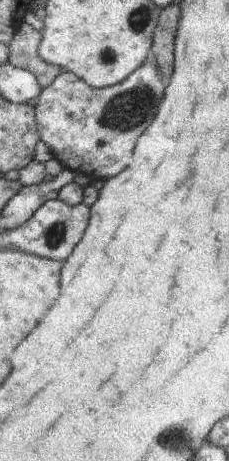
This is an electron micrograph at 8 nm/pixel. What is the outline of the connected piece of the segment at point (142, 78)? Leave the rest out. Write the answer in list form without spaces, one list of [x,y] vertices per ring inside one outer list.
[[[151,55],[146,63],[132,73],[126,81],[112,87],[95,88],[88,85],[72,72],[62,72],[57,80],[36,100],[38,109],[38,133],[40,141],[44,141],[63,168],[72,169],[76,174],[83,173],[90,179],[112,179],[126,171],[134,161],[136,141],[144,135],[144,131],[152,125],[158,115],[158,107],[162,103],[166,85],[162,83],[156,57]]]

